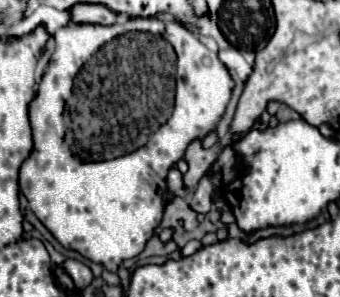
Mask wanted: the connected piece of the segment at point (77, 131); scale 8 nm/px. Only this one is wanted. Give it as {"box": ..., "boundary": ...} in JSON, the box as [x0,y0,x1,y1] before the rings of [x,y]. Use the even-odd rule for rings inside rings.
{"box":[20,18,234,273],"boundary":[[[130,18],[126,24],[112,24],[112,26],[70,22],[68,26],[62,26],[54,34],[54,40],[56,40],[56,50],[50,58],[48,70],[44,72],[38,84],[38,94],[30,104],[34,150],[20,168],[20,190],[28,198],[30,210],[36,214],[36,218],[52,232],[52,236],[64,248],[76,250],[84,258],[104,264],[104,268],[116,273],[122,260],[138,256],[144,250],[146,242],[152,238],[164,214],[166,192],[168,192],[166,174],[170,166],[174,166],[180,158],[184,158],[186,146],[194,142],[194,138],[202,140],[218,126],[230,102],[234,80],[228,74],[228,68],[218,60],[214,52],[210,52],[198,40],[194,32],[186,30],[182,24],[162,22],[156,18]],[[64,108],[70,114],[70,134],[76,148],[74,156],[94,156],[96,160],[102,162],[80,162],[70,154],[70,148],[64,142],[66,136]]]}

